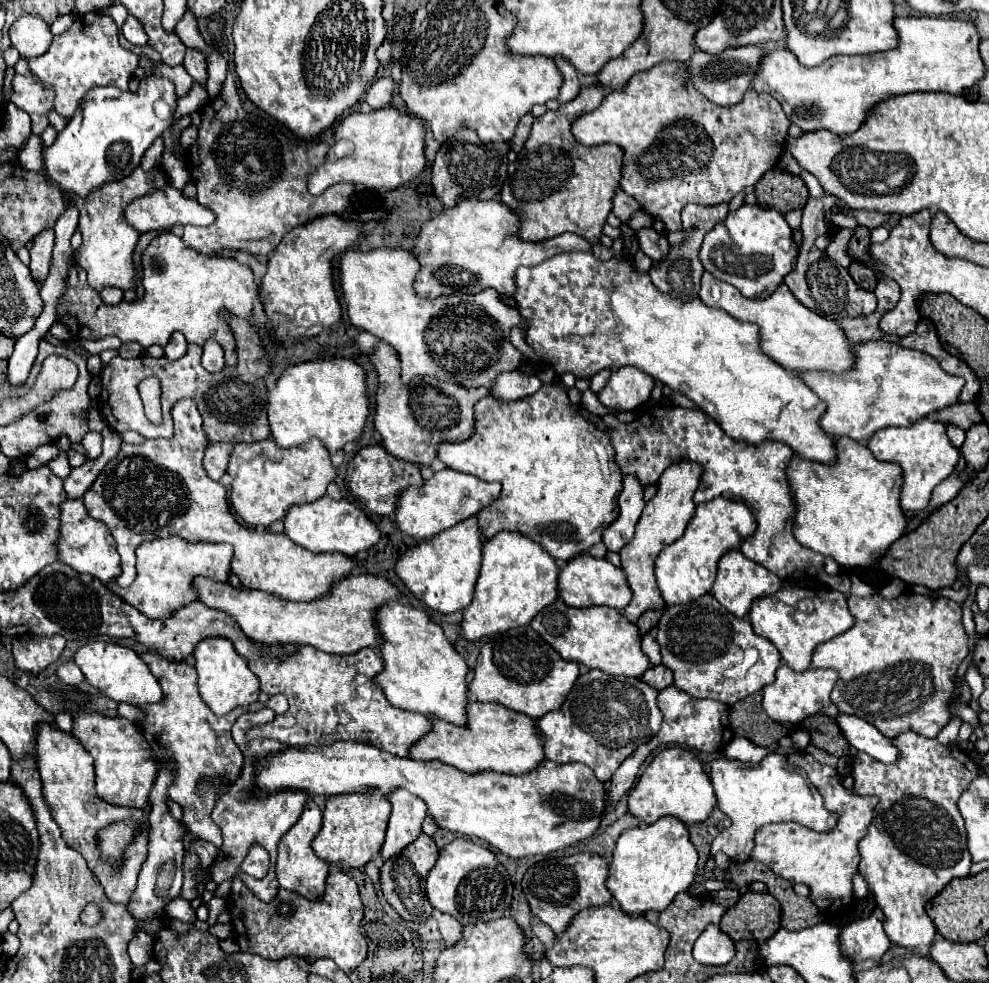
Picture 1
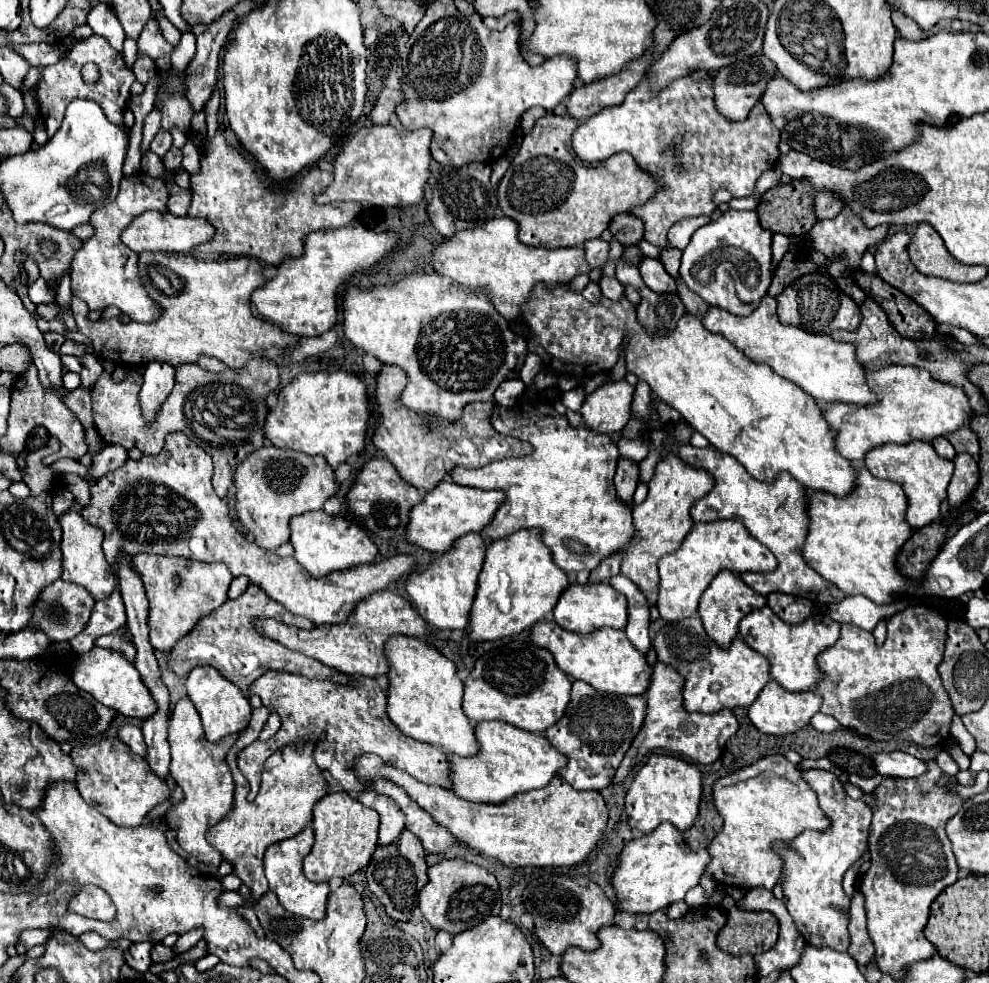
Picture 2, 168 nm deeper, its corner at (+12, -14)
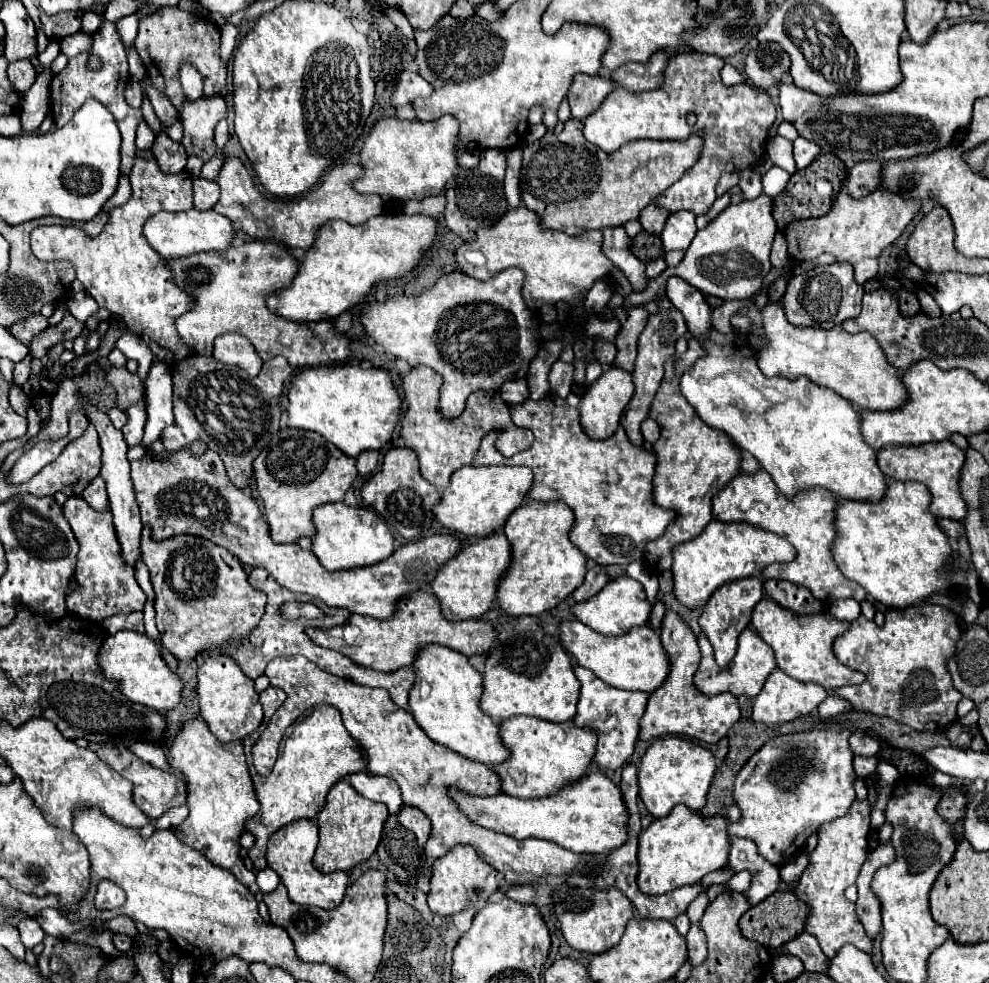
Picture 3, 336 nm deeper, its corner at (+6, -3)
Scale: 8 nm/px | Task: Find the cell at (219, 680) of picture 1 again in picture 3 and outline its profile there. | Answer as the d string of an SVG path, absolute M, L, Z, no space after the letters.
M208 655L198 667L198 703L200 715L208 723L208 729L220 741L244 739L252 731L256 731L262 723L262 705L258 703L258 693L254 689L254 681L248 679L234 659L224 655Z

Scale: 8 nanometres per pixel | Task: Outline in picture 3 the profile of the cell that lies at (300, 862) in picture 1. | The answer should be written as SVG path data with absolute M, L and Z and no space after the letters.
M300 819L294 821L270 835L268 841L268 867L278 873L282 883L288 889L288 895L294 903L298 905L314 905L322 909L334 909L340 905L346 885L348 885L348 875L344 871L334 871L334 873L320 873L318 869L312 867L312 855L318 845L318 825L312 819Z

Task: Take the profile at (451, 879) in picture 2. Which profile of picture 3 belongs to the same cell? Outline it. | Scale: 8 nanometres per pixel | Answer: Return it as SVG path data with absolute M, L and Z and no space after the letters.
M458 845L432 865L428 905L436 915L454 915L468 907L482 907L498 891L498 871L478 857L474 847Z

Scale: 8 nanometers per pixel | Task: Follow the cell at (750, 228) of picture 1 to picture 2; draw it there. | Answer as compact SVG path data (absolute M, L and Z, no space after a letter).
M728 210L718 220L698 228L682 252L680 276L686 286L710 306L724 308L736 316L748 316L760 304L770 286L772 232L764 230L756 212Z

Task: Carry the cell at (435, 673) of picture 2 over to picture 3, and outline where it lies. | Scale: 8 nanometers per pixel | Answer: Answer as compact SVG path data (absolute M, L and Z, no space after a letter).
M430 643L418 651L412 669L416 673L416 679L414 687L408 693L408 705L414 721L432 741L446 745L456 753L484 765L502 763L508 757L506 747L498 735L498 725L478 707L478 697L482 693L482 675L468 663L466 655L444 645Z

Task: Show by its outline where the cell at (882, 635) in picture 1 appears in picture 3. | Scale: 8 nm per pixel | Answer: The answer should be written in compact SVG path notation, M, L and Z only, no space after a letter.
M934 603L908 607L904 611L888 611L886 623L882 627L860 615L850 623L850 629L846 633L836 637L834 653L844 665L864 673L866 681L860 685L838 687L832 693L846 699L854 711L870 711L880 717L890 717L916 731L944 731L956 721L956 705L962 699L962 695L952 685L950 673L946 671L946 659L954 655L960 633L962 625L958 621L958 615L954 615L948 607Z

